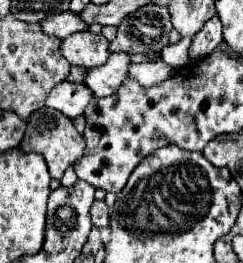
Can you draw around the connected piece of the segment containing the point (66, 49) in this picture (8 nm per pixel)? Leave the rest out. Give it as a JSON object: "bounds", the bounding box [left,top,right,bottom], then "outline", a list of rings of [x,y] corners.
{"bounds":[61,33,111,69],"outline":[[[75,33],[61,43],[61,53],[69,59],[71,65],[81,65],[87,69],[101,67],[107,63],[111,51],[109,41],[101,33]]]}

